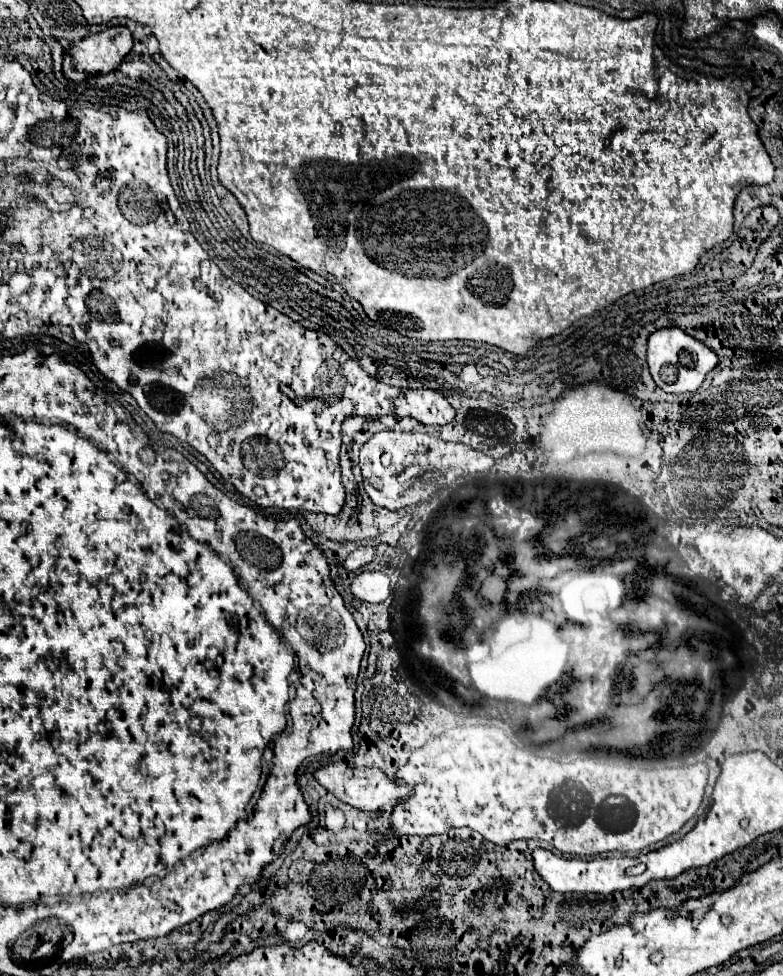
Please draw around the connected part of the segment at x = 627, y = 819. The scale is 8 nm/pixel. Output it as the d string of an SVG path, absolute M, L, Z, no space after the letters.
M462 726L444 732L424 748L416 750L396 776L412 786L408 802L398 804L392 812L392 830L396 834L432 836L444 834L450 828L472 828L494 844L536 838L552 844L562 854L586 858L606 852L632 856L642 848L676 834L702 804L708 766L698 762L678 768L634 768L600 764L592 758L556 762L514 744L508 734L496 726Z

